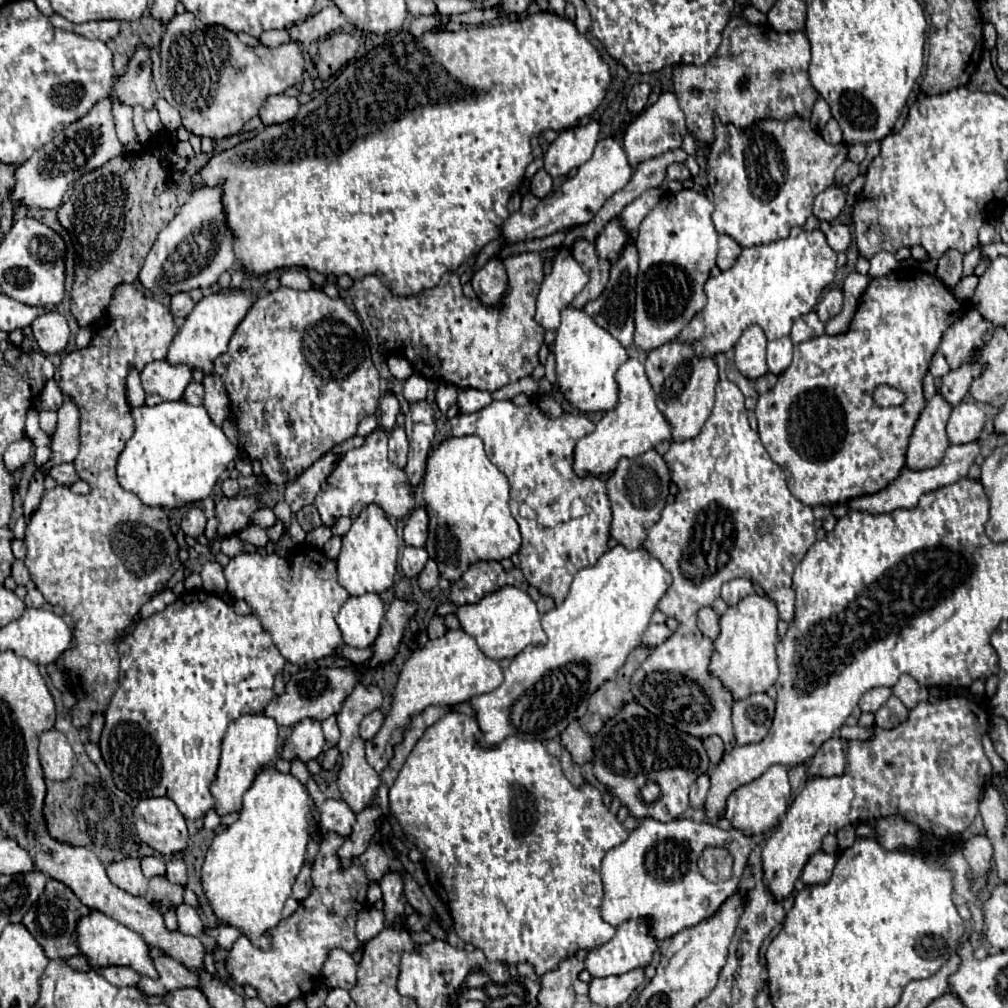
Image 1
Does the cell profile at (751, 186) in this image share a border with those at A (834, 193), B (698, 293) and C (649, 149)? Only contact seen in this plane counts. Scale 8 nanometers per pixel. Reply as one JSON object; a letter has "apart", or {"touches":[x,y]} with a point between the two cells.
{"A":{"touches":[817,195]},"B":{"touches":[711,213]},"C":"apart"}

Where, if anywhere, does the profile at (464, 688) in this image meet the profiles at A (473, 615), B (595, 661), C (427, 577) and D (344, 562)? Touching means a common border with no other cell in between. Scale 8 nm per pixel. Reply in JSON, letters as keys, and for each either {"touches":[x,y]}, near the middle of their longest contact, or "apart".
{"A":{"touches":[477,645]},"B":{"touches":[490,690]},"C":"apart","D":"apart"}

